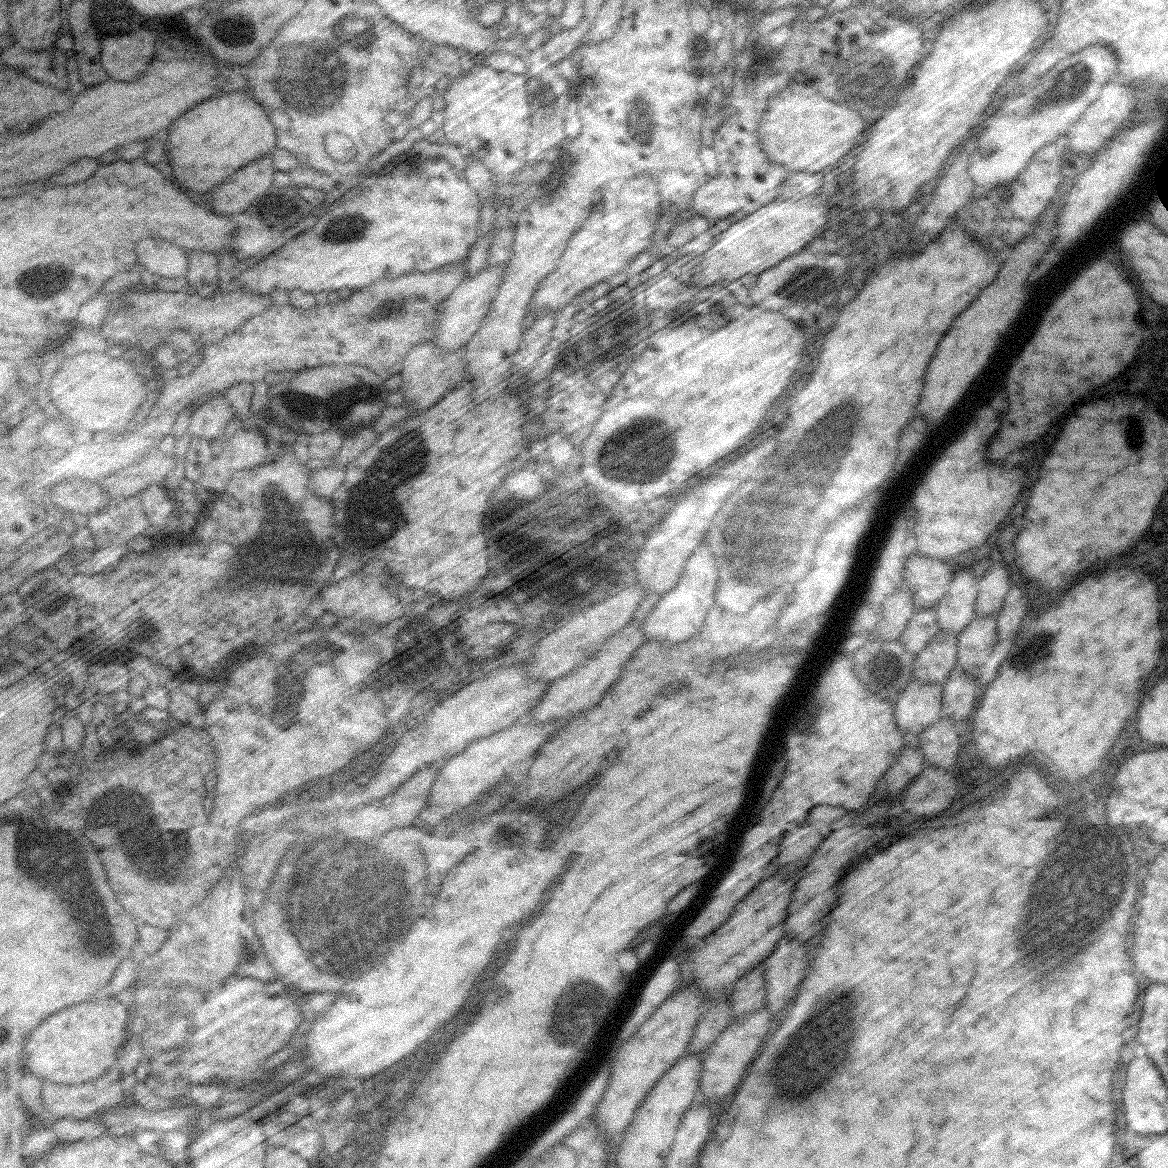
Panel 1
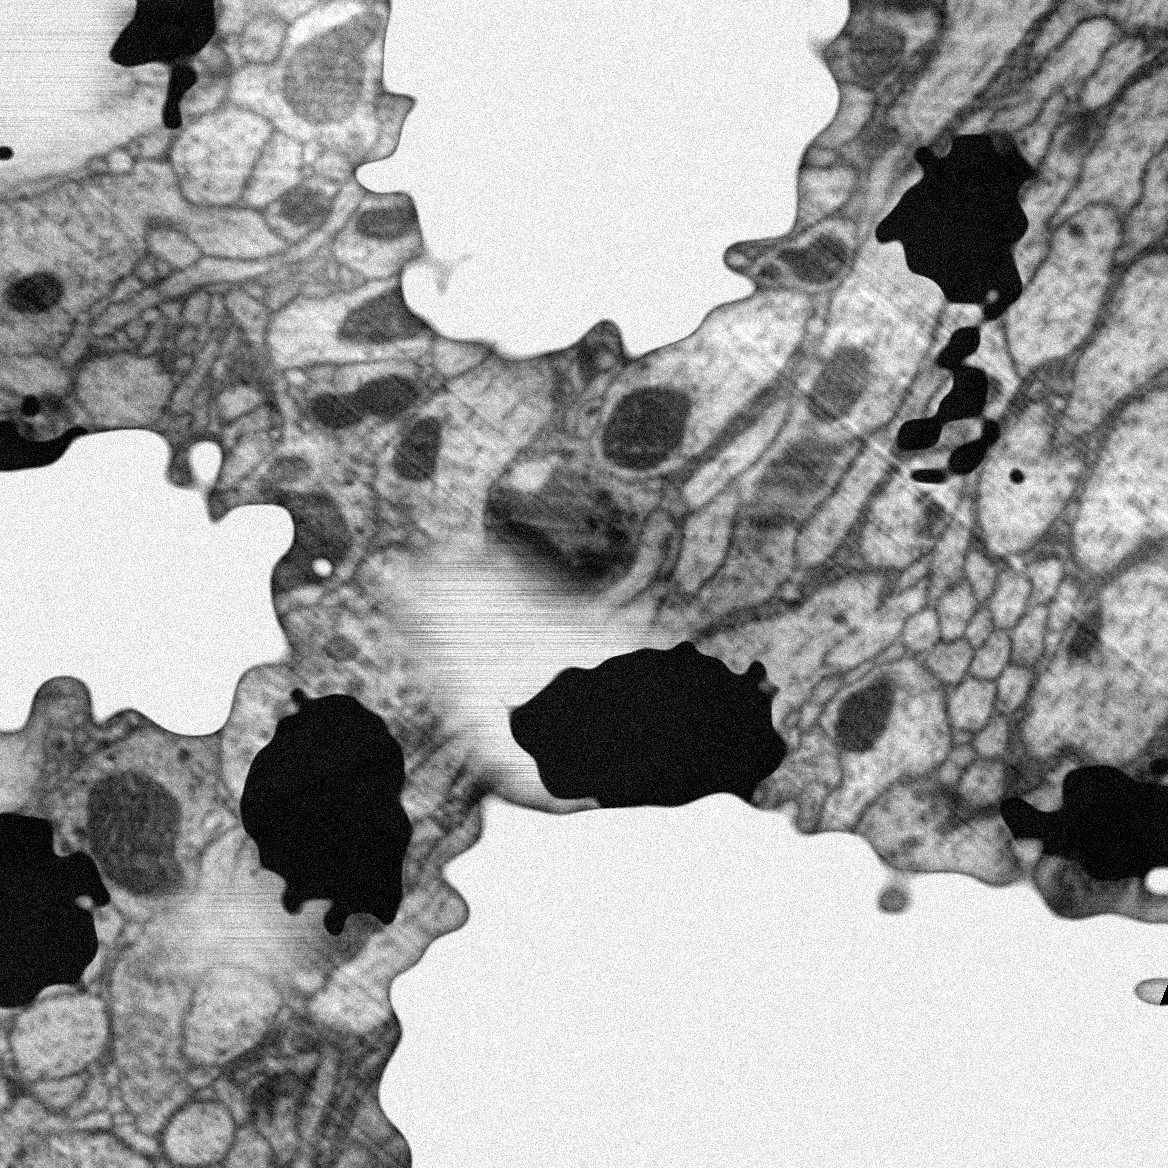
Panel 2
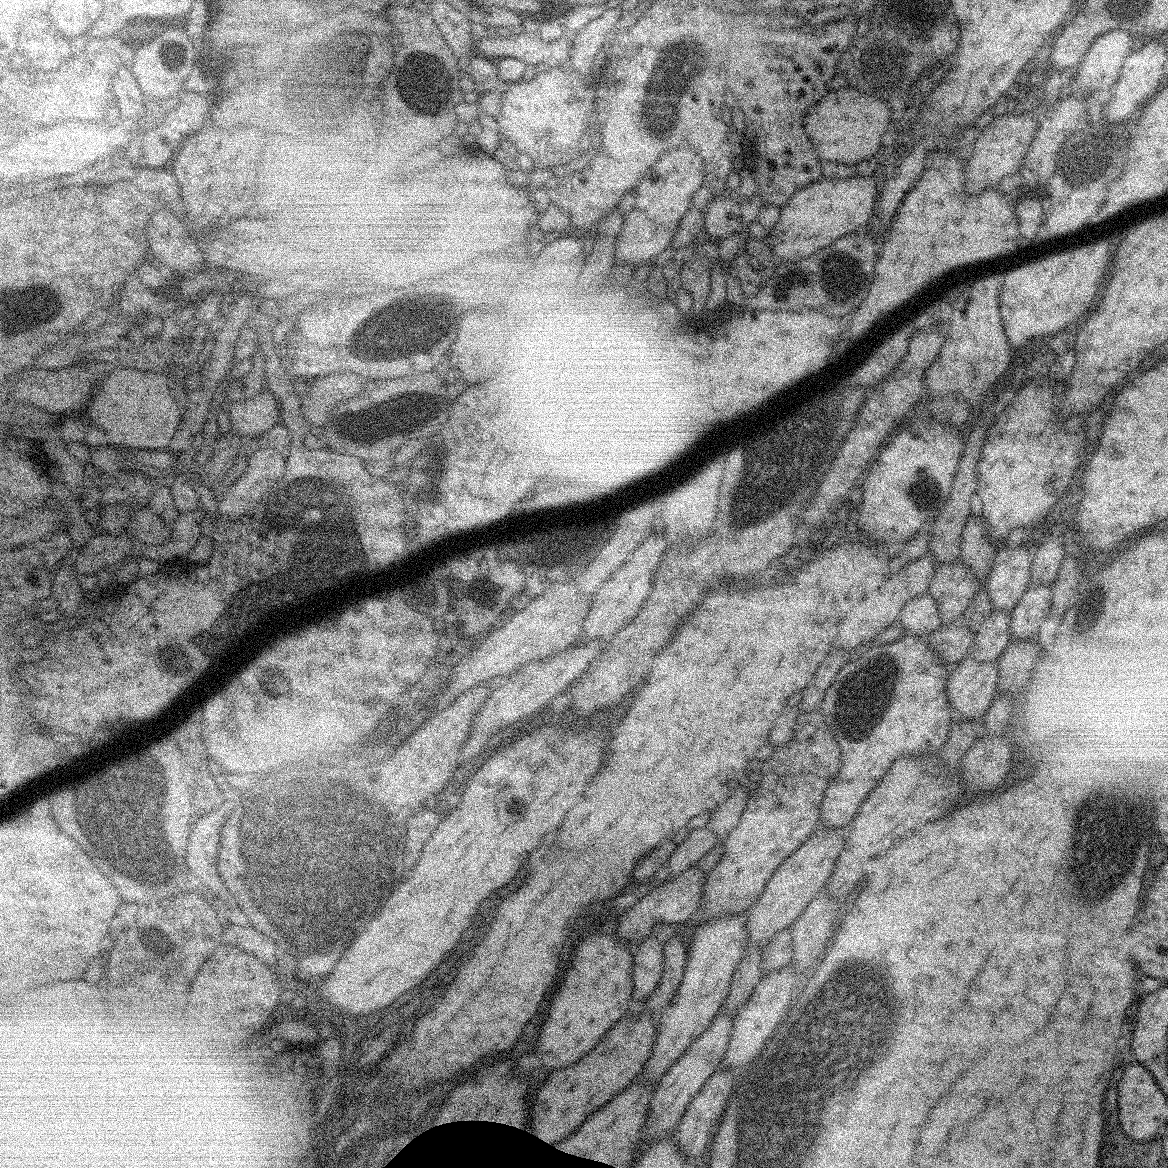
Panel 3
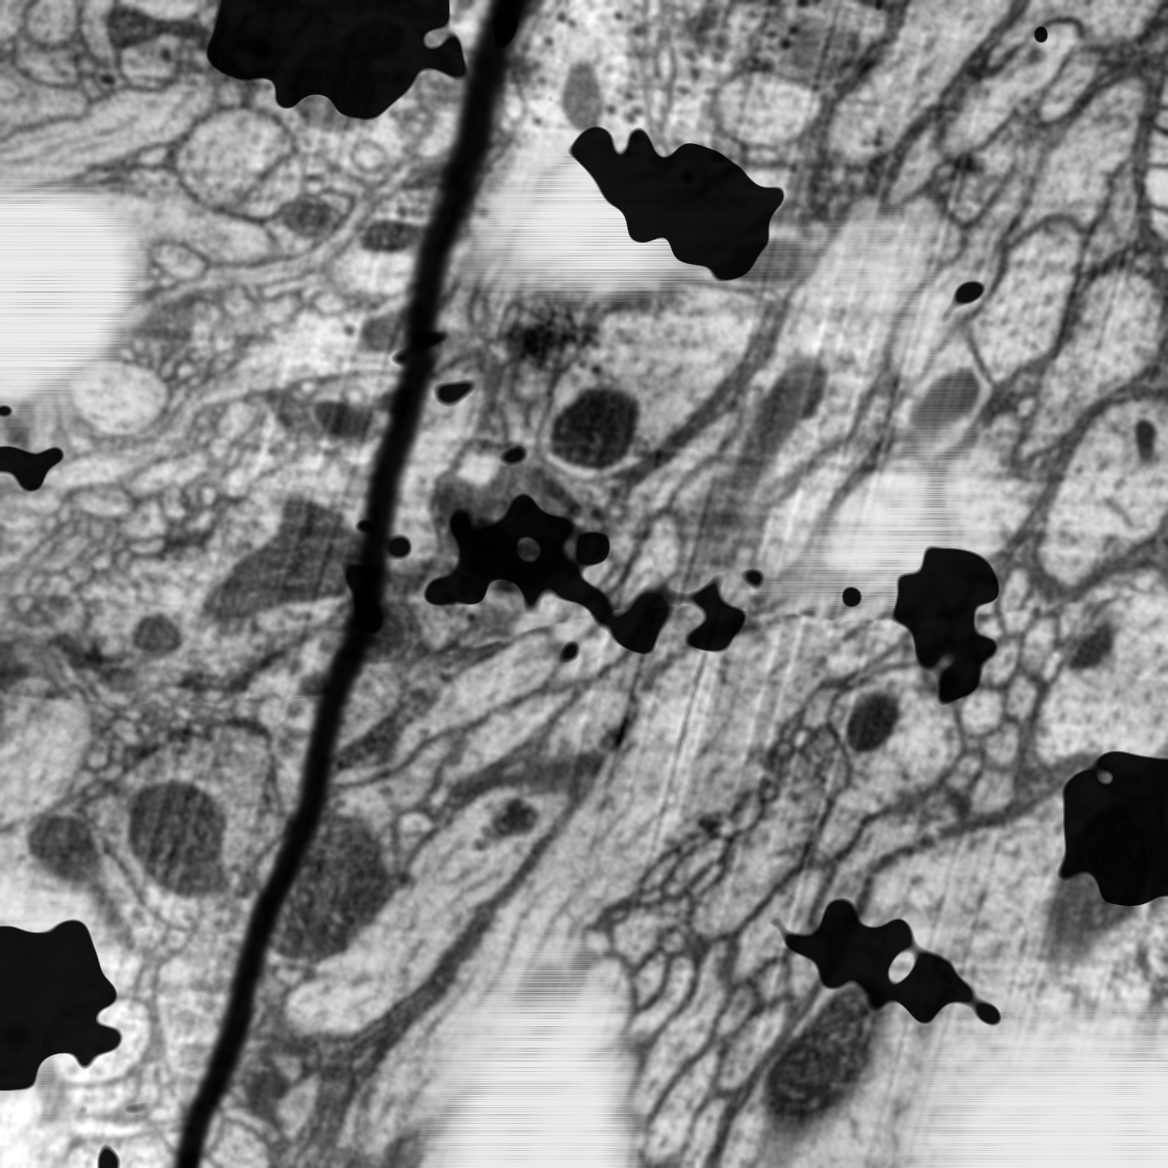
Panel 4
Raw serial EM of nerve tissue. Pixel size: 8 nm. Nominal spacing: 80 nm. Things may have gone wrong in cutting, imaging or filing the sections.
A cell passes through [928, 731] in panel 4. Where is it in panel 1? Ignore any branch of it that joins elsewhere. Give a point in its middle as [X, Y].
[838, 734]

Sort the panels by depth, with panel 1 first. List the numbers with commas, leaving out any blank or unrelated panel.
1, 4, 2, 3

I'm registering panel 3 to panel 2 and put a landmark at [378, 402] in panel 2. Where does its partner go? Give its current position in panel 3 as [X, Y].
[388, 421]

